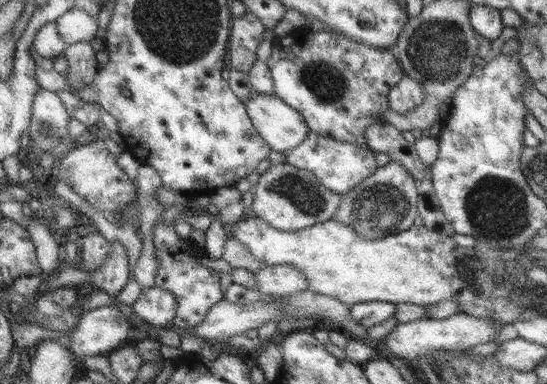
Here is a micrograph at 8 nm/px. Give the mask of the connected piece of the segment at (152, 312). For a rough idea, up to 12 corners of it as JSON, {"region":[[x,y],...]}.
{"region":[[155,285],[132,305],[143,321],[172,325],[177,300]]}

